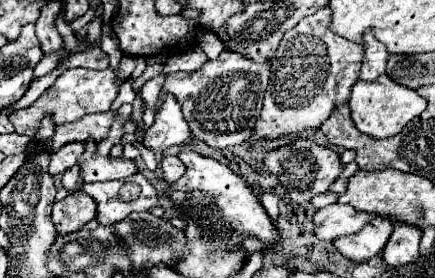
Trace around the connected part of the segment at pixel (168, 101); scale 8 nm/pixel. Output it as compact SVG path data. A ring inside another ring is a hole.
M168 94L162 98L162 104L156 112L154 124L146 130L142 144L154 152L164 152L174 144L192 144L194 136L188 128L188 122L182 116L178 100Z

